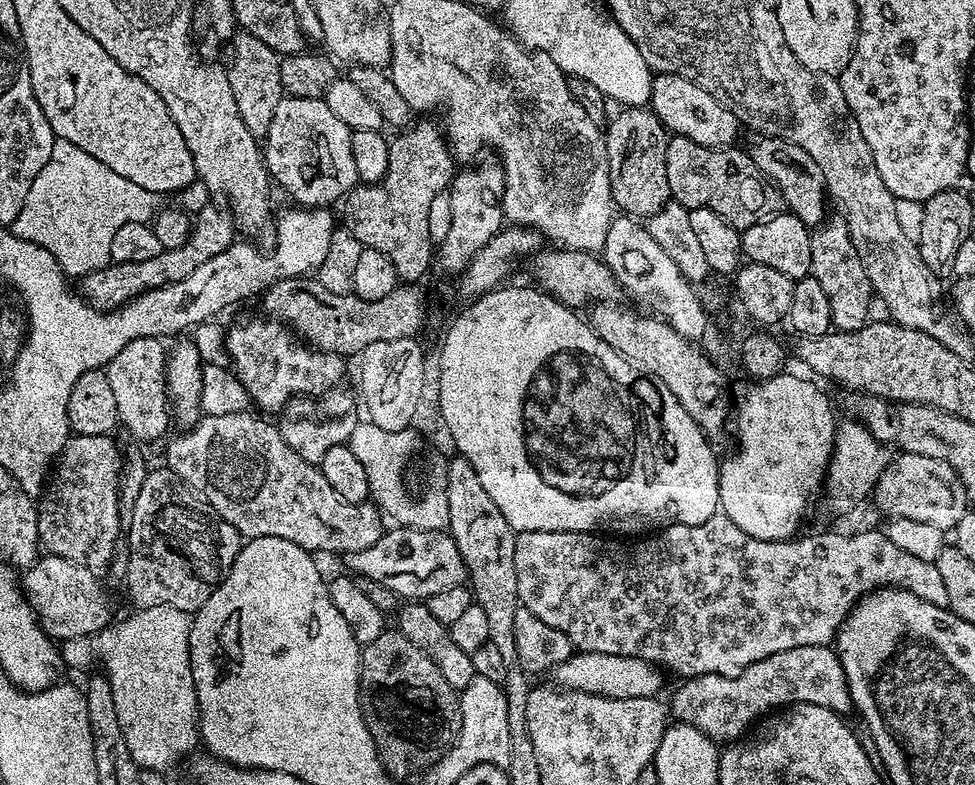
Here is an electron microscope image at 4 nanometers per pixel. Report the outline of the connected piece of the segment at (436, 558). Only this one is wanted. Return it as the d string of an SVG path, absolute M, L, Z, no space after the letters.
M396 526L393 529L393 532L392 529L385 531L384 537L374 542L374 546L366 546L366 550L347 553L346 560L348 560L349 568L347 571L357 577L365 576L374 579L375 582L382 582L386 590L394 590L396 596L408 602L426 602L434 594L439 594L441 590L464 584L469 579L467 566L463 562L458 546L455 545L454 538L447 531L423 532L417 528L403 526Z

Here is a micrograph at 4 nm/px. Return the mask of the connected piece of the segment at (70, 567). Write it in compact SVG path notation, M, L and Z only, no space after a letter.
M51 554L41 555L23 573L22 587L28 605L35 610L37 620L49 636L60 642L75 636L91 638L113 623L108 592L96 576L99 575L93 569Z

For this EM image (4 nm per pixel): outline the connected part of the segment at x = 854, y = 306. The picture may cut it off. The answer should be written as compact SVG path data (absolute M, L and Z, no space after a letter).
M839 214L829 215L823 224L817 224L811 229L811 234L810 275L818 278L818 283L826 293L832 328L842 332L858 330L863 324L869 323L868 311L874 293L870 278L866 274L866 266L862 266L862 258L858 258L858 250L854 250L854 242L850 238L850 230L844 217Z

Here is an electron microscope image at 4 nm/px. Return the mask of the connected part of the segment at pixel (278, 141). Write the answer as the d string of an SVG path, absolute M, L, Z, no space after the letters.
M285 95L274 110L274 122L268 135L263 137L262 151L268 175L293 196L300 206L328 208L344 197L358 183L358 169L354 166L354 153L350 150L352 129L334 115L321 98L298 98Z

